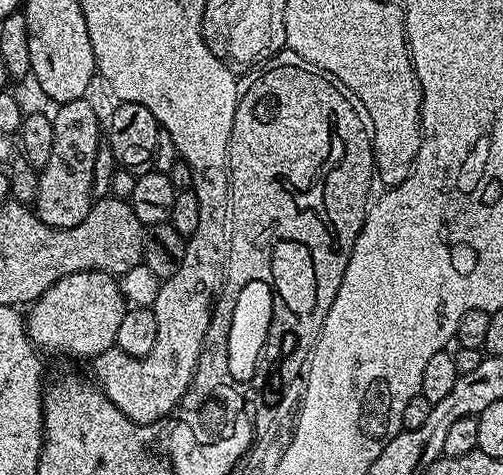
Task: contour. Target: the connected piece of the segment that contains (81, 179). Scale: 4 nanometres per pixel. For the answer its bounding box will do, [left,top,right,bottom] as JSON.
[32,99,104,227]

